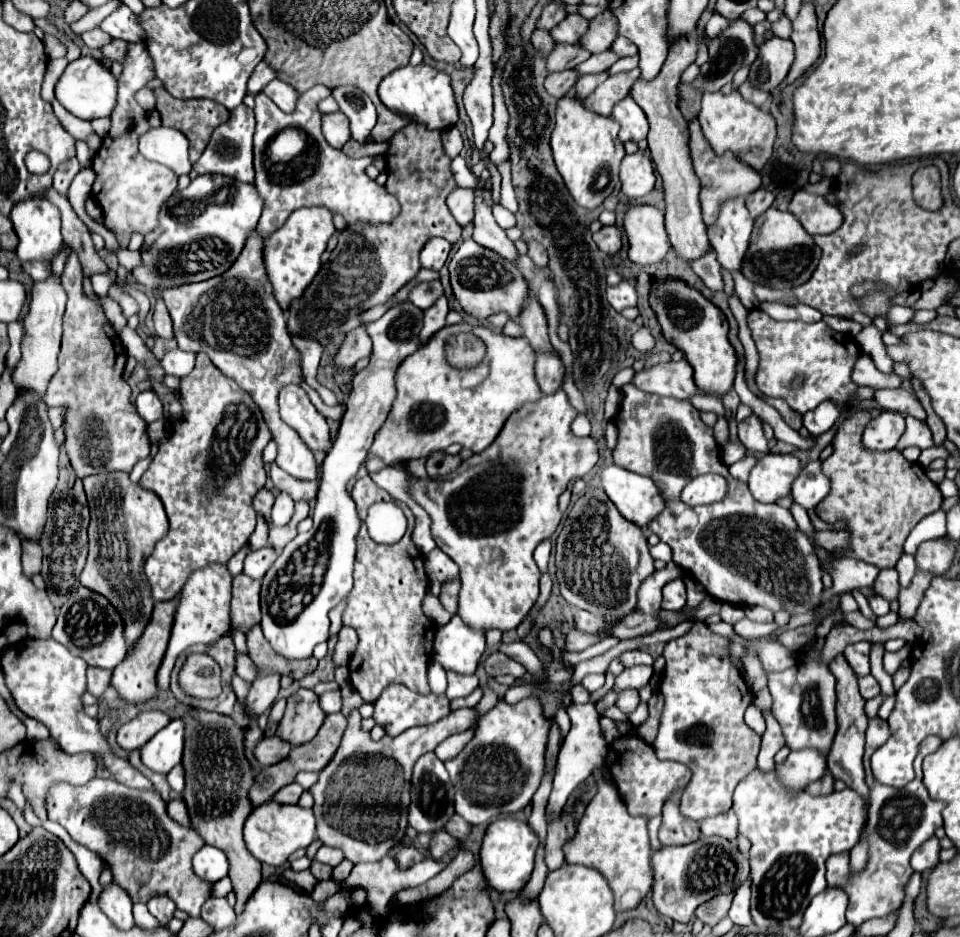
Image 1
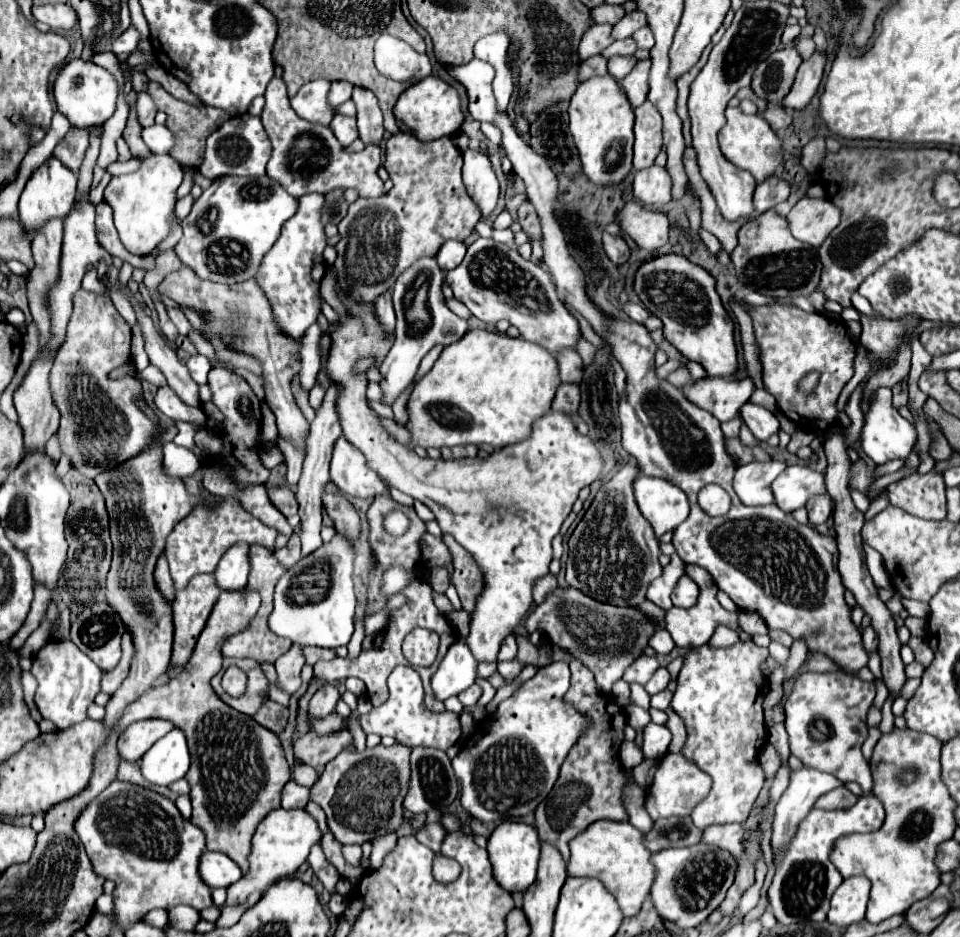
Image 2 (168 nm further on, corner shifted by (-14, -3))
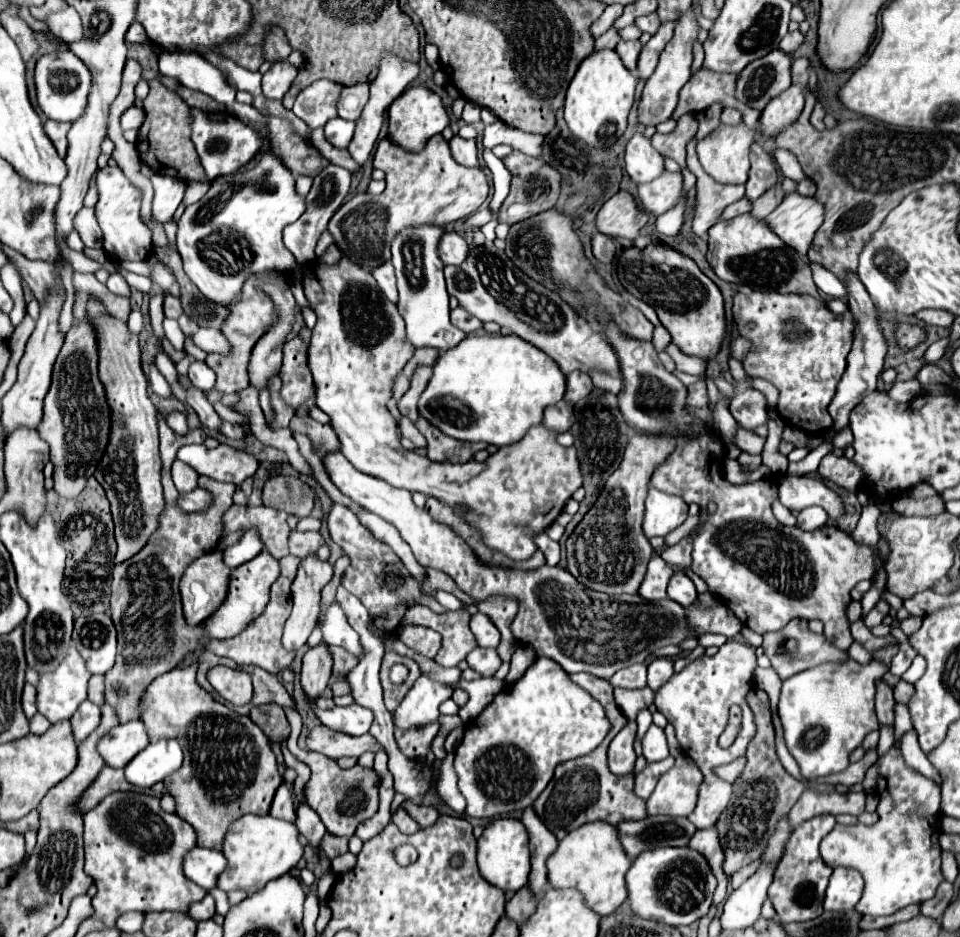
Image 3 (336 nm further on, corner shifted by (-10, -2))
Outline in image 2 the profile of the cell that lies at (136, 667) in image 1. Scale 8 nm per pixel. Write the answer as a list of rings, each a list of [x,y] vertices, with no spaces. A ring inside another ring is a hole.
[[[196,575],[190,579],[186,591],[178,591],[174,601],[172,601],[172,611],[174,611],[174,647],[172,647],[172,659],[170,667],[184,667],[188,659],[194,653],[194,645],[198,641],[198,635],[206,627],[206,621],[212,613],[212,607],[218,599],[220,591],[214,587],[214,577],[212,575]]]

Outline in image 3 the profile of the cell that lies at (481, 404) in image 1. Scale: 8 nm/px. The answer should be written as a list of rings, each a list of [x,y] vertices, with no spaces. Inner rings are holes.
[[[468,334],[454,350],[446,350],[434,364],[434,374],[420,396],[418,410],[444,434],[466,442],[488,442],[496,446],[514,444],[524,434],[542,422],[546,406],[552,406],[564,398],[566,376],[558,364],[536,346],[518,338],[516,334]]]

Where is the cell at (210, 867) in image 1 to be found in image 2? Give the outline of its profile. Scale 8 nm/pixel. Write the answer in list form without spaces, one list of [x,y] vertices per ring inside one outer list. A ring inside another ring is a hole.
[[[206,851],[202,855],[200,875],[202,875],[204,883],[212,889],[230,887],[232,883],[236,883],[242,877],[240,867],[230,857],[226,857],[224,853],[216,853],[216,851]]]

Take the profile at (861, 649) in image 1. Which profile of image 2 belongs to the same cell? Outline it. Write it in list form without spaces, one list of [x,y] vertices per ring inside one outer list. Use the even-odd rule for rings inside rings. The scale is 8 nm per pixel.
[[[866,627],[866,629],[864,629],[862,639],[864,639],[864,649],[866,649],[866,653],[868,653],[868,655],[872,655],[872,653],[876,651],[876,647],[878,647],[878,637],[874,635],[872,627]]]

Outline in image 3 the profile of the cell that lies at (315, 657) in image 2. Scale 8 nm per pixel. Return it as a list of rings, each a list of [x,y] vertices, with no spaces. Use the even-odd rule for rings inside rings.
[[[330,646],[330,652],[332,652],[332,658],[334,658],[334,668],[332,668],[334,678],[346,676],[356,666],[356,658],[352,654],[346,654],[346,650]]]

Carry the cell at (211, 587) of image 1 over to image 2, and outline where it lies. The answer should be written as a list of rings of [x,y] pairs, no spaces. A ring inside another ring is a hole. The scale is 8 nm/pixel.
[[[238,543],[230,547],[220,559],[214,579],[220,591],[242,591],[248,579],[248,543]]]

